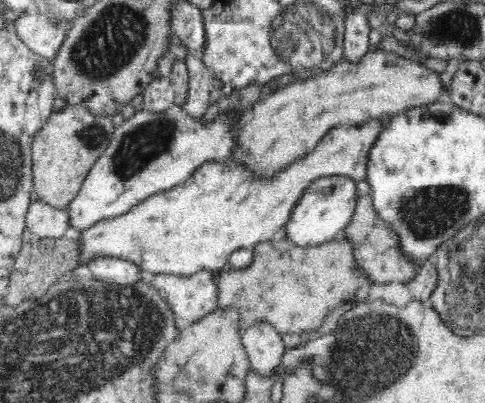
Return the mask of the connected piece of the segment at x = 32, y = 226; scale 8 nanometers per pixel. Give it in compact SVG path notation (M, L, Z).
M38 201L30 203L25 213L25 229L30 231L35 239L59 238L67 229L67 209L60 210Z

